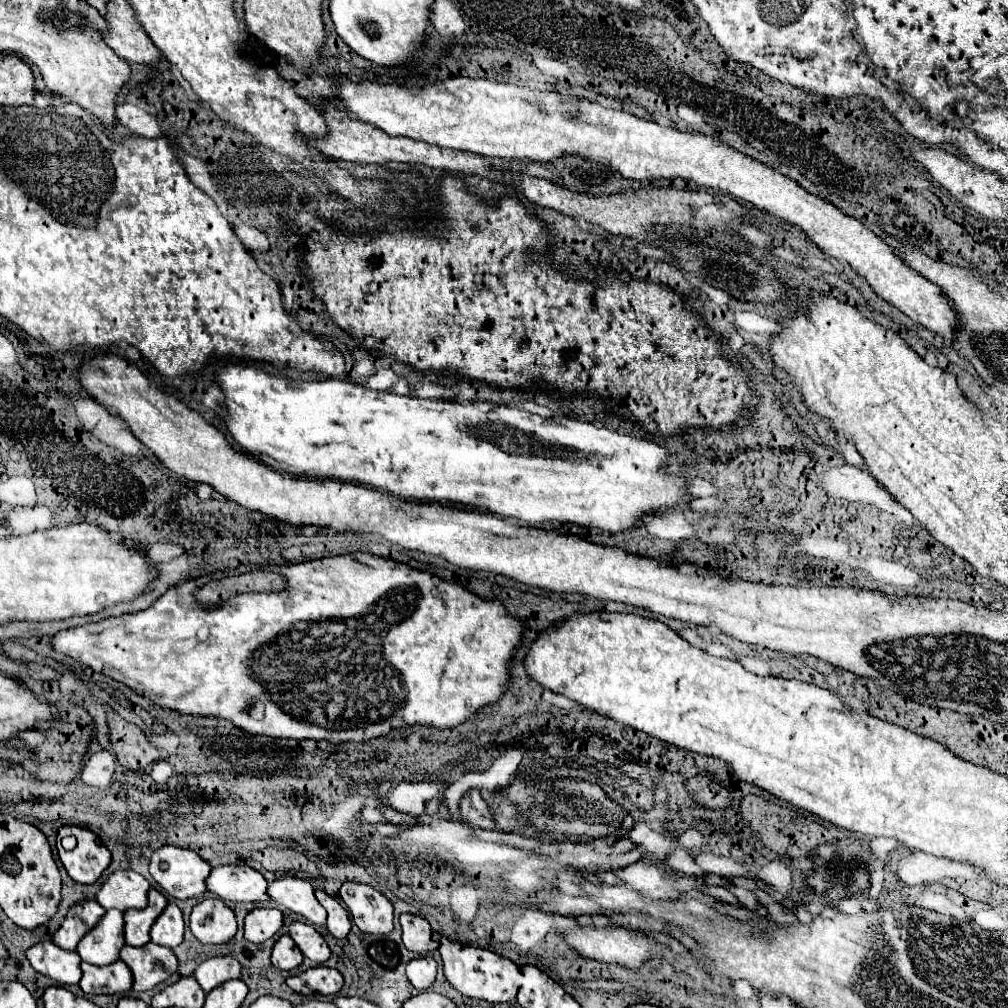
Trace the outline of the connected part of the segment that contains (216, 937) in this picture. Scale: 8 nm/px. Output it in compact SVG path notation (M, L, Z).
M204 899L192 909L190 929L202 943L226 943L236 935L236 917L224 901Z

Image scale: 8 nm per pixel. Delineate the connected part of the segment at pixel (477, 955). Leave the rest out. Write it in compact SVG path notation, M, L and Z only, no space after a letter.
M433 933L434 940L440 942L440 955L444 963L444 975L452 987L456 987L464 997L484 999L490 1003L514 1001L518 987L520 987L520 967L514 965L510 959L504 959L488 949L462 945L458 941L450 941L438 933Z

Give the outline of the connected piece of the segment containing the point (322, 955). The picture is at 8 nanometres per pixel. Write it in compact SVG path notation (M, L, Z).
M294 921L290 925L290 937L298 945L298 949L304 953L304 957L308 957L310 961L324 963L330 957L330 949L328 949L324 937L312 925Z

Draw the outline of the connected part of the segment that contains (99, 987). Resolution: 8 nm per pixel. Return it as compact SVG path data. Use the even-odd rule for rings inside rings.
M120 959L106 967L88 965L82 961L82 979L78 985L84 993L98 993L98 995L122 993L132 987L128 965Z

